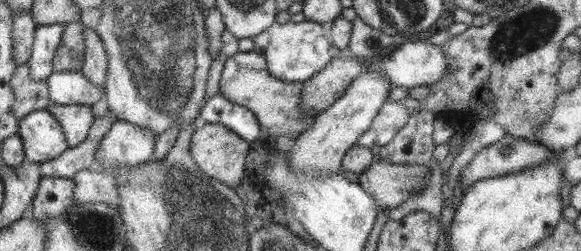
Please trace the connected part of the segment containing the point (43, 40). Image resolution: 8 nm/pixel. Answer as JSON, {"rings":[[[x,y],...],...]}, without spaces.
{"rings":[[[57,23],[41,25],[37,28],[33,56],[28,62],[31,67],[31,76],[36,81],[47,80],[55,71],[54,60],[60,45],[63,44],[63,35],[66,25]]]}

